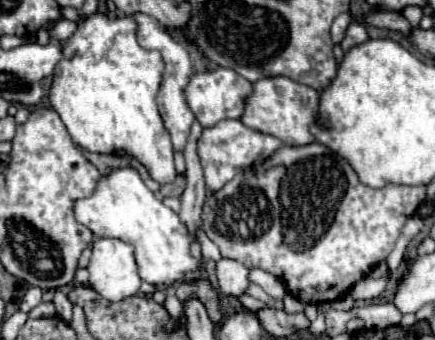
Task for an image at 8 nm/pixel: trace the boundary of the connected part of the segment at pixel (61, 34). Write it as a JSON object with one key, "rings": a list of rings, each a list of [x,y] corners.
{"rings":[[[58,21],[52,29],[52,39],[54,41],[66,41],[72,33],[76,31],[76,23],[74,21]]]}

